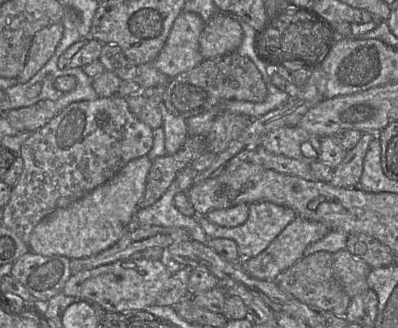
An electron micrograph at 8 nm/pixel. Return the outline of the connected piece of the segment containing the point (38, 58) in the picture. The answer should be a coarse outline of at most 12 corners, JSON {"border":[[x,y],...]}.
{"border":[[61,22],[34,35],[18,84],[28,82],[55,52]]}

